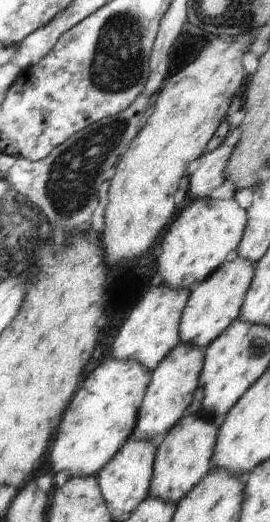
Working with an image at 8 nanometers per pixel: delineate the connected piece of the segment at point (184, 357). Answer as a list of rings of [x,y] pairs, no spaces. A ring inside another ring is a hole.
[[[181,342],[167,354],[164,361],[152,371],[152,382],[144,397],[133,437],[159,441],[187,415],[188,407],[192,405],[195,393],[200,387],[204,361],[204,351],[185,342]]]

